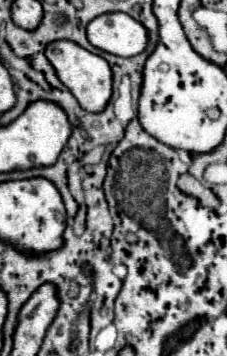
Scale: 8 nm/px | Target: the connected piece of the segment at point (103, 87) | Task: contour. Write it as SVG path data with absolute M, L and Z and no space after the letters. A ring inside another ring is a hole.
M56 40L54 44L46 46L46 58L56 70L58 80L66 84L66 88L74 94L78 104L88 110L88 112L100 112L110 100L112 94L112 76L110 76L110 66L102 56L96 56L82 46L70 42L70 40Z

